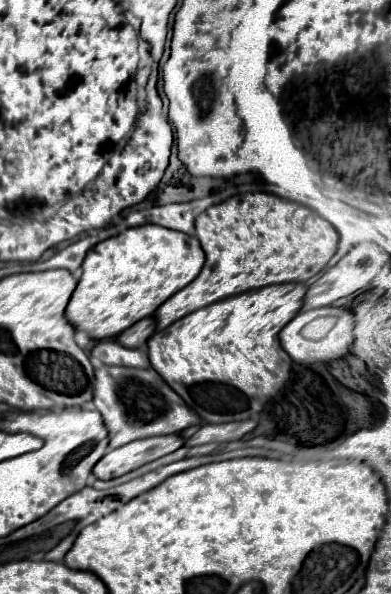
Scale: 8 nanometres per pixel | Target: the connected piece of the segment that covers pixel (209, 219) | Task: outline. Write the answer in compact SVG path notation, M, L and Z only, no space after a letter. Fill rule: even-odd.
M270 193L236 195L212 205L196 217L196 237L206 253L206 263L190 285L156 309L158 331L196 309L250 289L290 281L306 283L326 267L338 245L336 229L316 211Z

